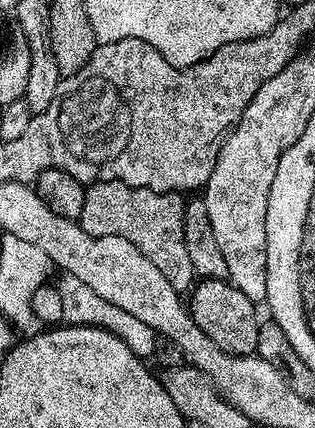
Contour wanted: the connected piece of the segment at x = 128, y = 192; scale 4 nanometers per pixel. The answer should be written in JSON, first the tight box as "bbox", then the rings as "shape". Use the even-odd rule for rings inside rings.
{"bbox":[77,182,197,292],"shape":[[[92,182],[85,189],[85,208],[81,208],[77,221],[89,236],[121,236],[137,244],[144,256],[161,268],[175,290],[187,292],[197,275],[185,248],[186,206],[179,192],[161,194],[157,190],[136,190],[123,182]]]}

